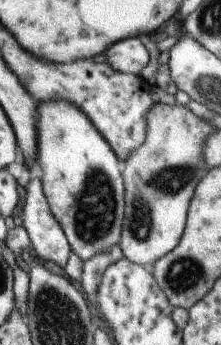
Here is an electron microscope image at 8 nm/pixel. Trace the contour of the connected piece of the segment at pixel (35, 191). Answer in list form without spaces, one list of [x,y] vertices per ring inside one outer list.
[[[31,179],[26,187],[22,222],[29,233],[34,252],[43,260],[64,266],[70,255],[65,233],[51,214],[51,205],[40,179]]]

